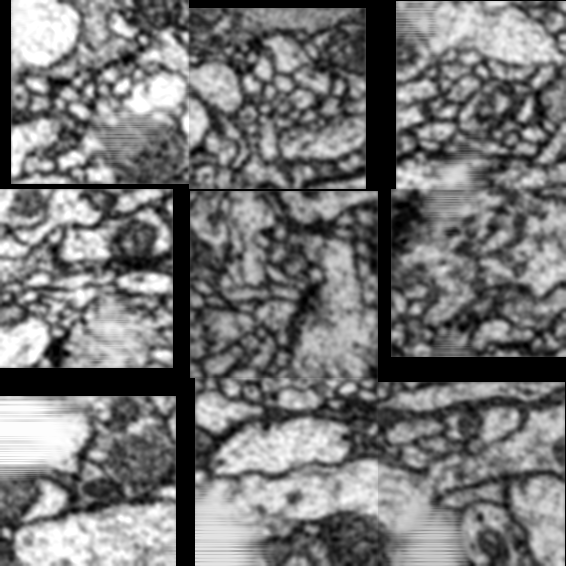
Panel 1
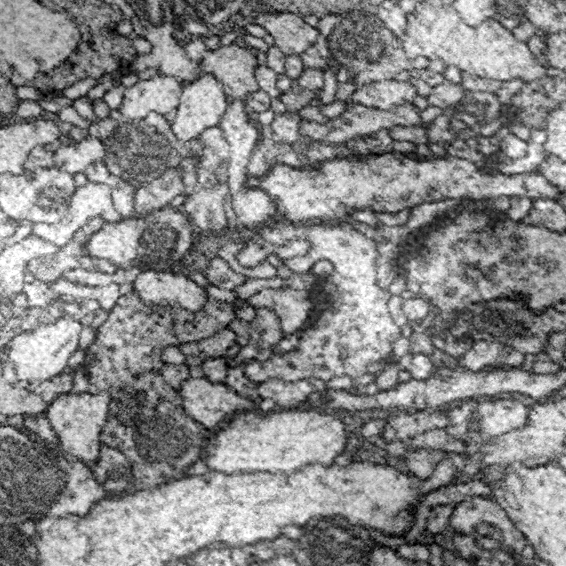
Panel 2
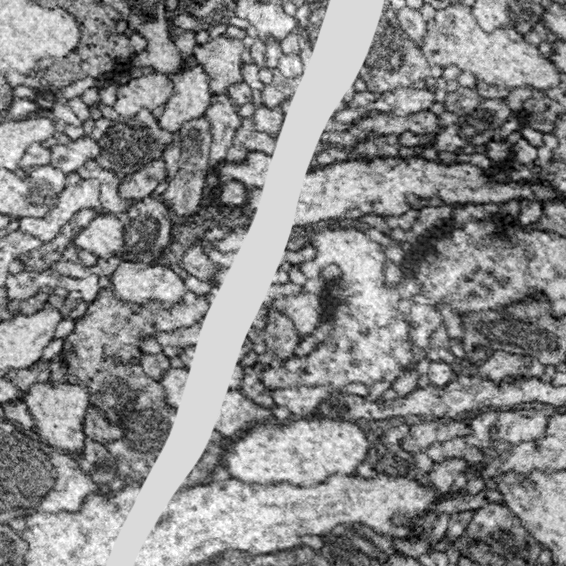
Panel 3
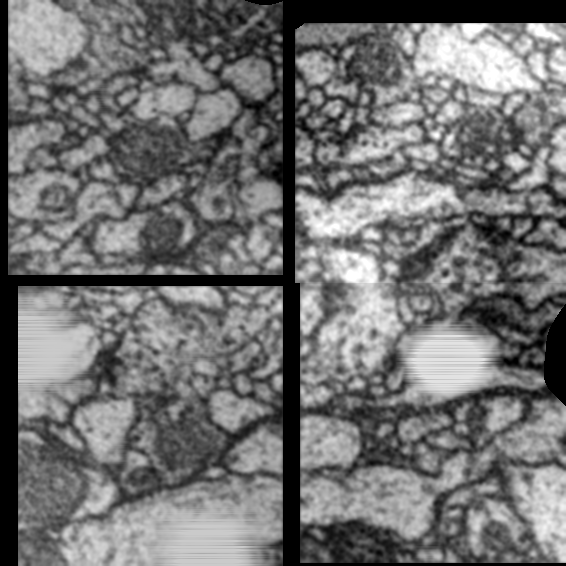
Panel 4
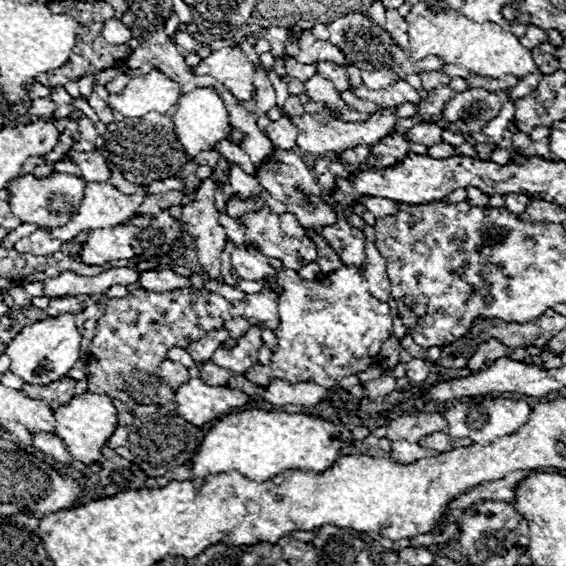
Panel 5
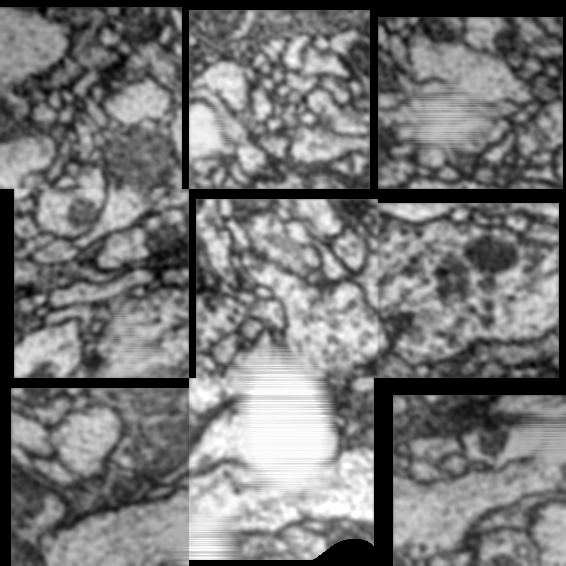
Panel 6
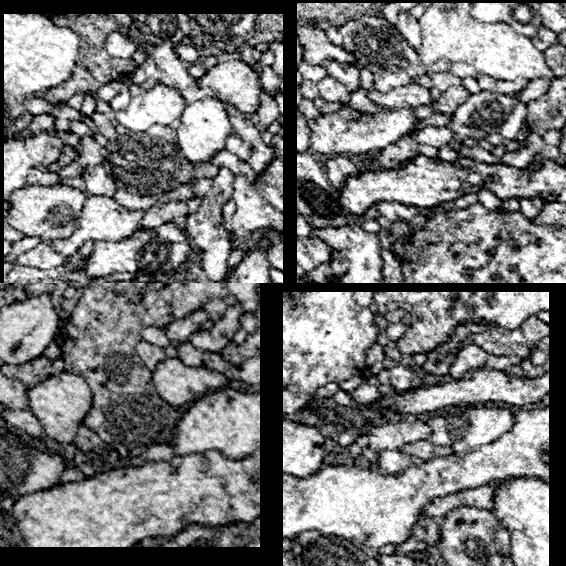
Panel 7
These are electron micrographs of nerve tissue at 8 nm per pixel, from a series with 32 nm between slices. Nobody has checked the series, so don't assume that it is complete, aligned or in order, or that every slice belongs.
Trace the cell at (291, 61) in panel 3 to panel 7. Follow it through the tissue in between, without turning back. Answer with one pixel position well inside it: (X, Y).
(330, 90)

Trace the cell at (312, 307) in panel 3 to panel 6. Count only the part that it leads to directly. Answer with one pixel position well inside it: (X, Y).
(156, 331)

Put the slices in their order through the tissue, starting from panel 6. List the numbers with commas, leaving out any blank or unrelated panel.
6, 5, 7, 1, 4, 2, 3

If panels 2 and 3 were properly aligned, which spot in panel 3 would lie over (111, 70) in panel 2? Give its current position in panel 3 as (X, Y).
(107, 68)

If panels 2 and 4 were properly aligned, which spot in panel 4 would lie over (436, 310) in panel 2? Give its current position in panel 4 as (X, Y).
(440, 305)

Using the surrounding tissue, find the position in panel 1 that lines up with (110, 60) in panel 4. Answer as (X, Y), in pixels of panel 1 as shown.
(103, 50)

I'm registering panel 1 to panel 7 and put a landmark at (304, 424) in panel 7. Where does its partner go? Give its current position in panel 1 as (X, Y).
(330, 419)

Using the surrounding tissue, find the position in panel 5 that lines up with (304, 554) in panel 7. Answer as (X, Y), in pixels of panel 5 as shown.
(321, 546)

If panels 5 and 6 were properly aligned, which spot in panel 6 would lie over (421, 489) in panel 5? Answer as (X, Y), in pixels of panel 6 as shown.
(440, 511)

